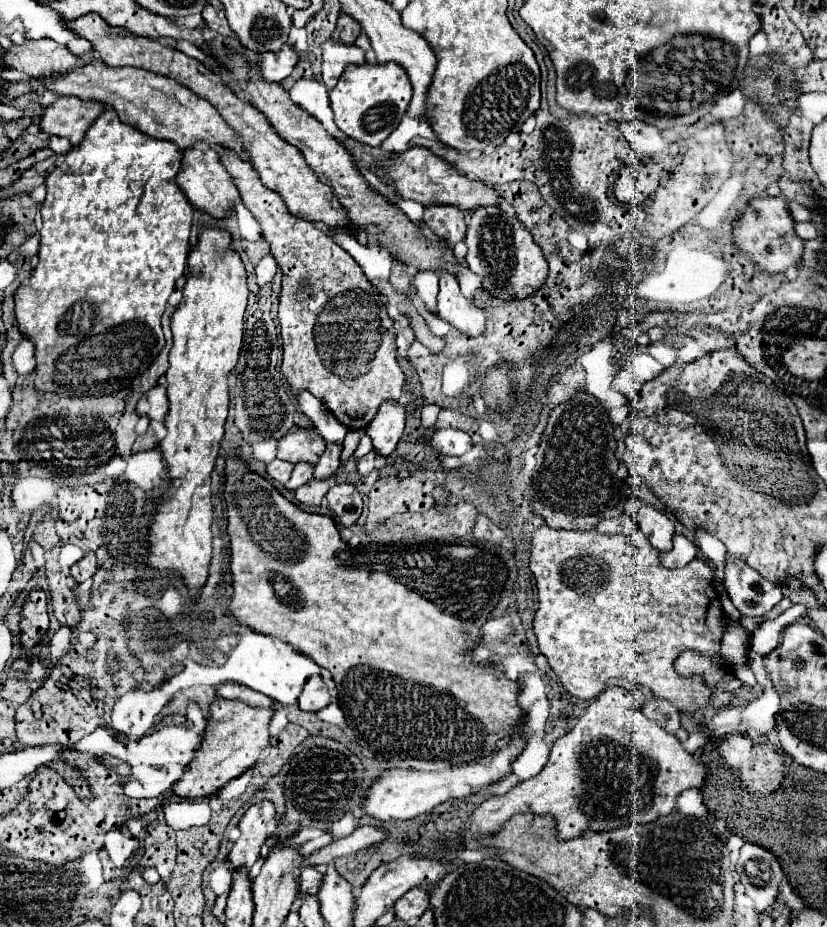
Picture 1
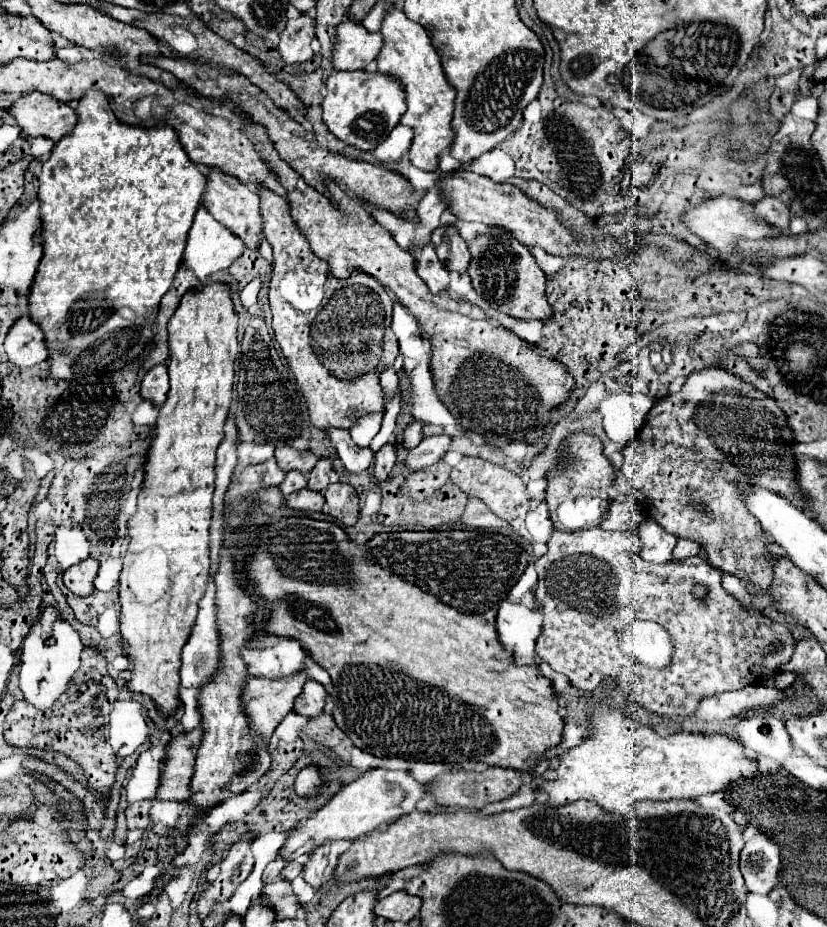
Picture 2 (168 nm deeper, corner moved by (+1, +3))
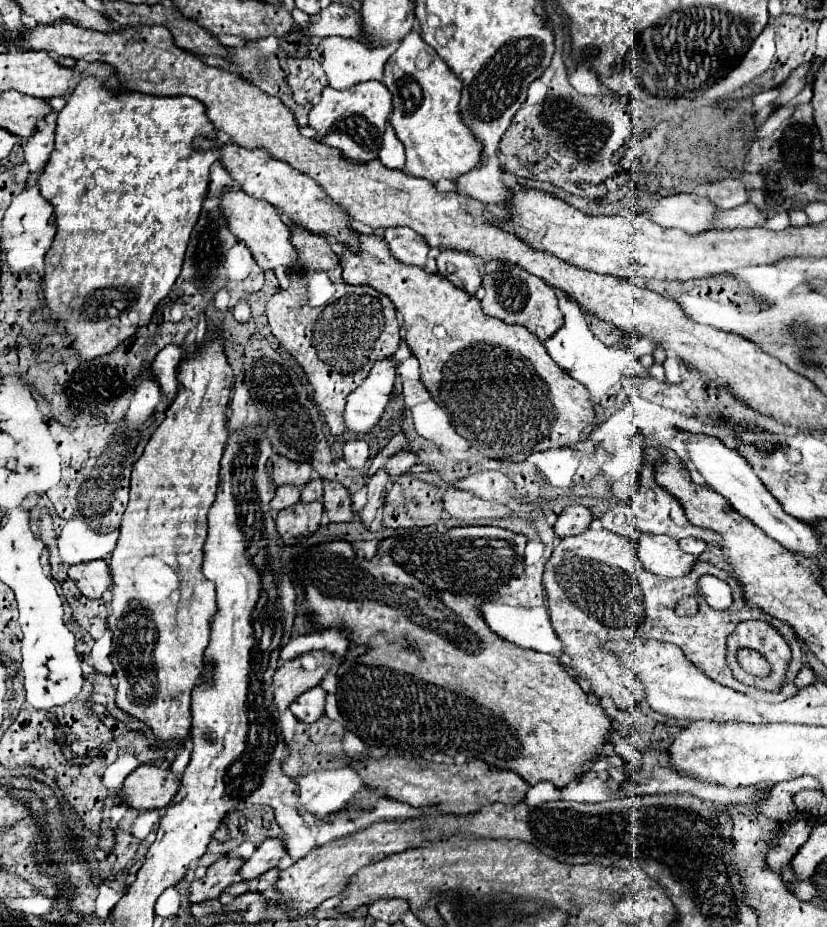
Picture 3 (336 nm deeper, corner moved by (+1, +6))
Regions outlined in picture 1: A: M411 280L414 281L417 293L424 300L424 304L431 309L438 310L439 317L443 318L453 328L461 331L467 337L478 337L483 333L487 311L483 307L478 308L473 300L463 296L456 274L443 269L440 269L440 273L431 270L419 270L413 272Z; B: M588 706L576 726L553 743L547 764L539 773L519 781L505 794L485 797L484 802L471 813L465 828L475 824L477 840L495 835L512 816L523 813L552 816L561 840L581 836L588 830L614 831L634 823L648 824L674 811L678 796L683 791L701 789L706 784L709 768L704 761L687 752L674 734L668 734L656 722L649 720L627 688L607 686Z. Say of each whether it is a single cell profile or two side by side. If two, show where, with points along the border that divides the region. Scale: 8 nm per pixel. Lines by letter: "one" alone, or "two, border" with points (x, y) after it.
A: two, border (438, 273), (438, 291), (436, 308)
B: one

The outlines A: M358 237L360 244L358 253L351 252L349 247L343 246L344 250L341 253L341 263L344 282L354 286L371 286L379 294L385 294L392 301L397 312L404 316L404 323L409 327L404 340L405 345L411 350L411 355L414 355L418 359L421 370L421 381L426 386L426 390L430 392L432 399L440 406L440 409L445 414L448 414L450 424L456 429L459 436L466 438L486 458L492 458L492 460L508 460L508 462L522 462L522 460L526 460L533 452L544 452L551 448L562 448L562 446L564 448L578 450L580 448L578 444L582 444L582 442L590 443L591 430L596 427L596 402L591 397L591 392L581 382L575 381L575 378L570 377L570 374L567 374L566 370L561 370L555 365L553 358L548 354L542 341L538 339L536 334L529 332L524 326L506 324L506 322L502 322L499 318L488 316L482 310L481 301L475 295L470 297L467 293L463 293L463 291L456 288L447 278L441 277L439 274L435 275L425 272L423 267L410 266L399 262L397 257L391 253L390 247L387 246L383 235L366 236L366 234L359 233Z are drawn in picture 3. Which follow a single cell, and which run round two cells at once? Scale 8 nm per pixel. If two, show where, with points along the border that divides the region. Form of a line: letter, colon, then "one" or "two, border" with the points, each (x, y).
A: one

